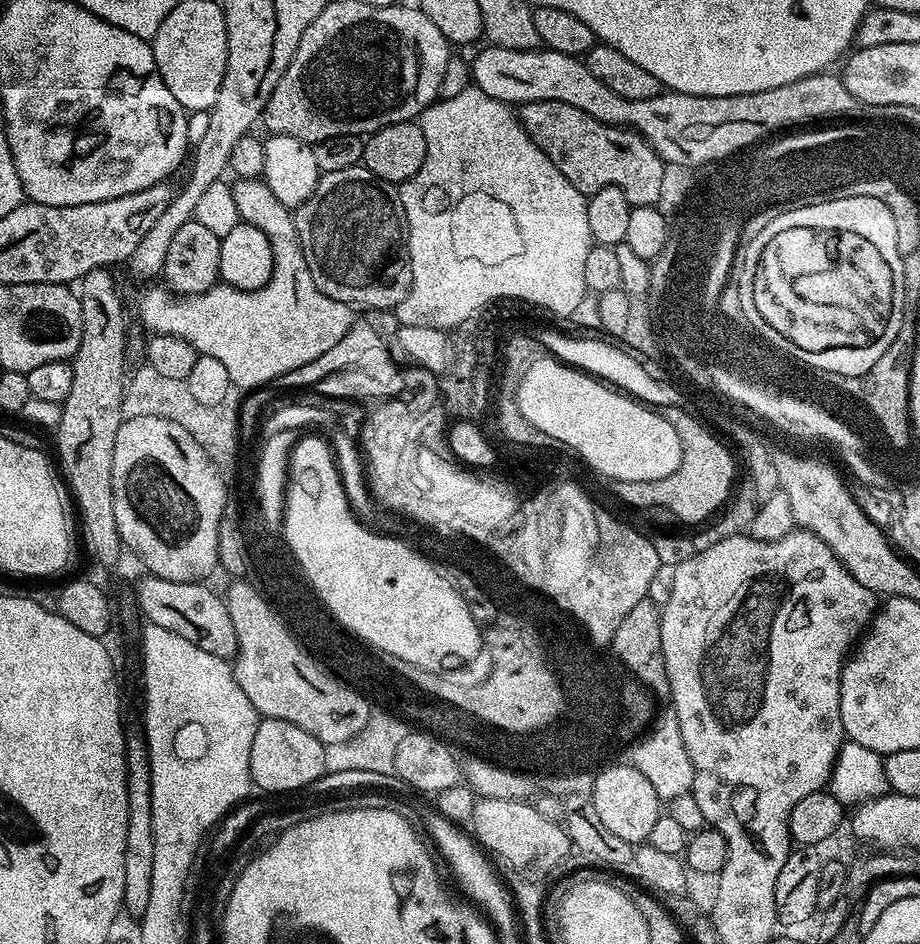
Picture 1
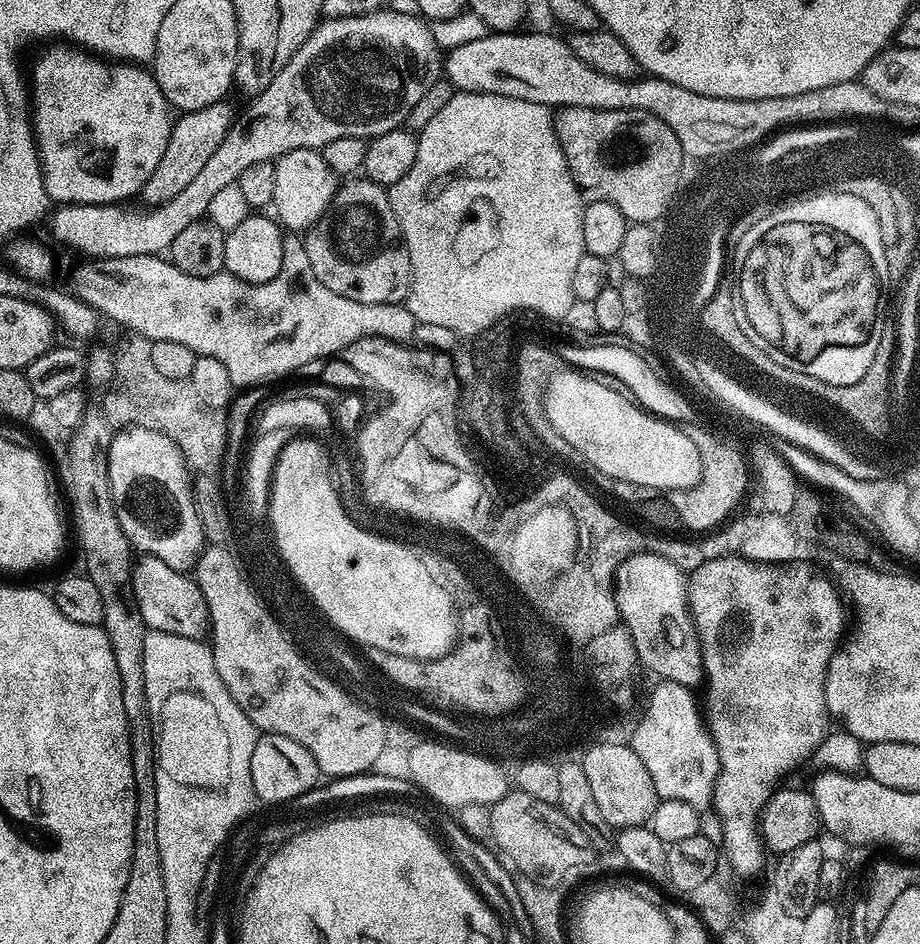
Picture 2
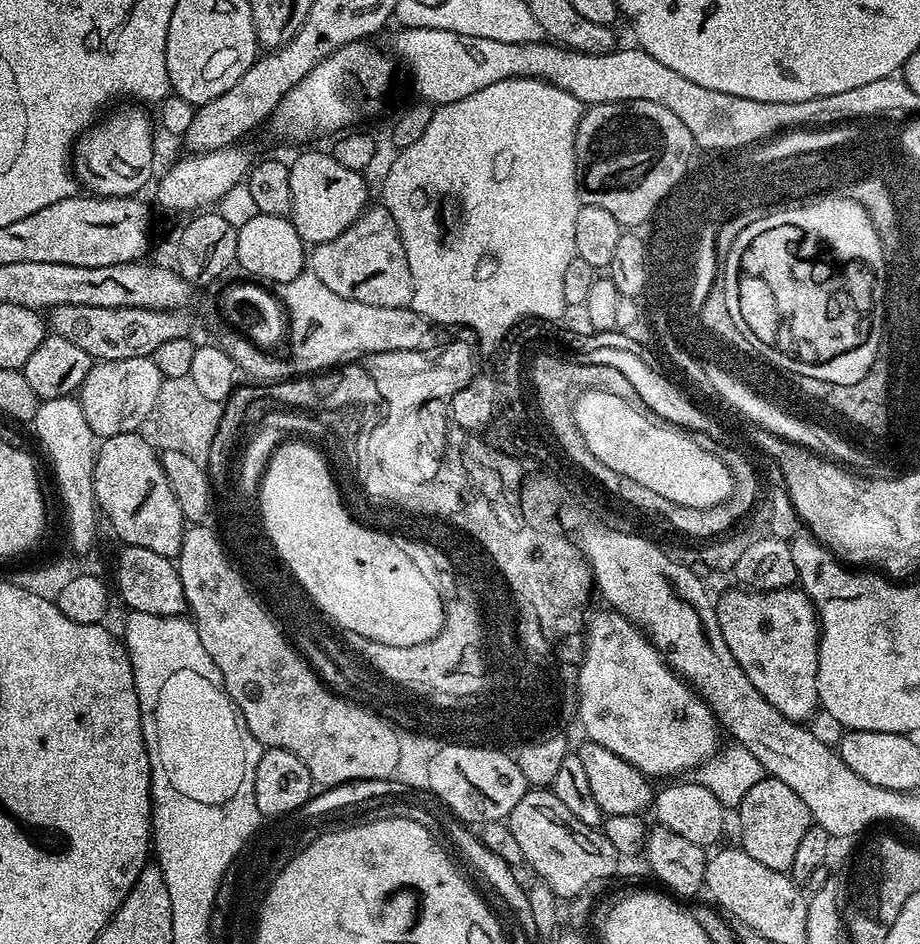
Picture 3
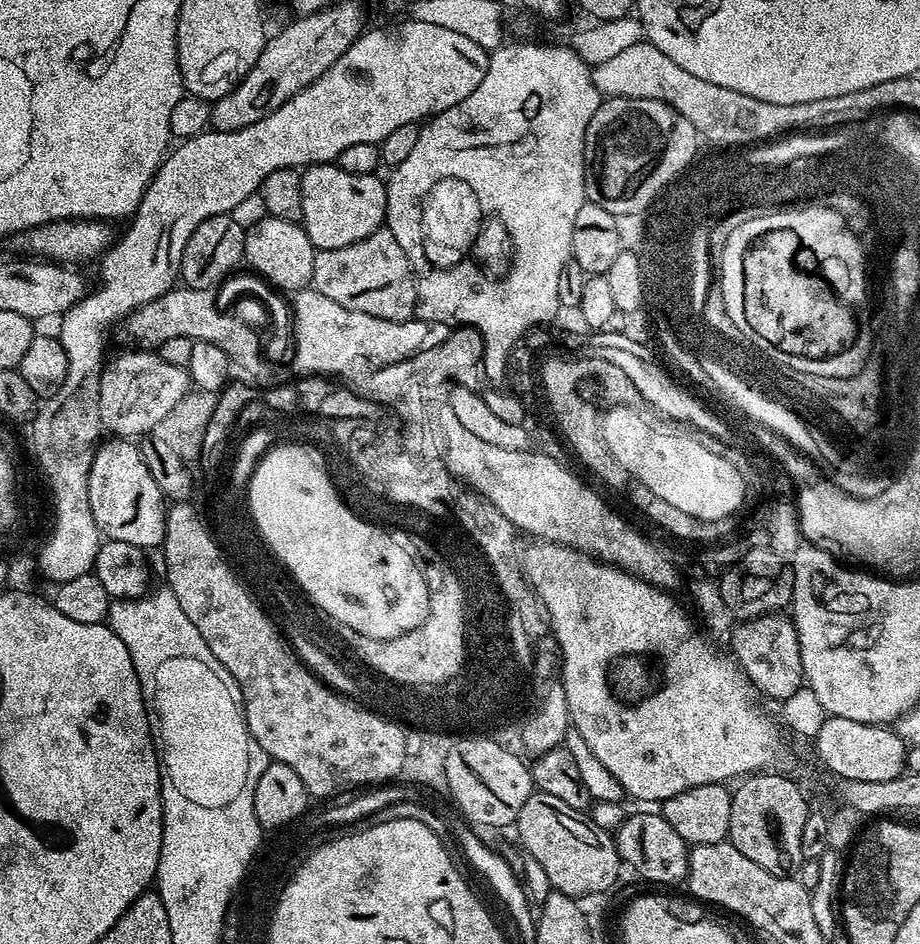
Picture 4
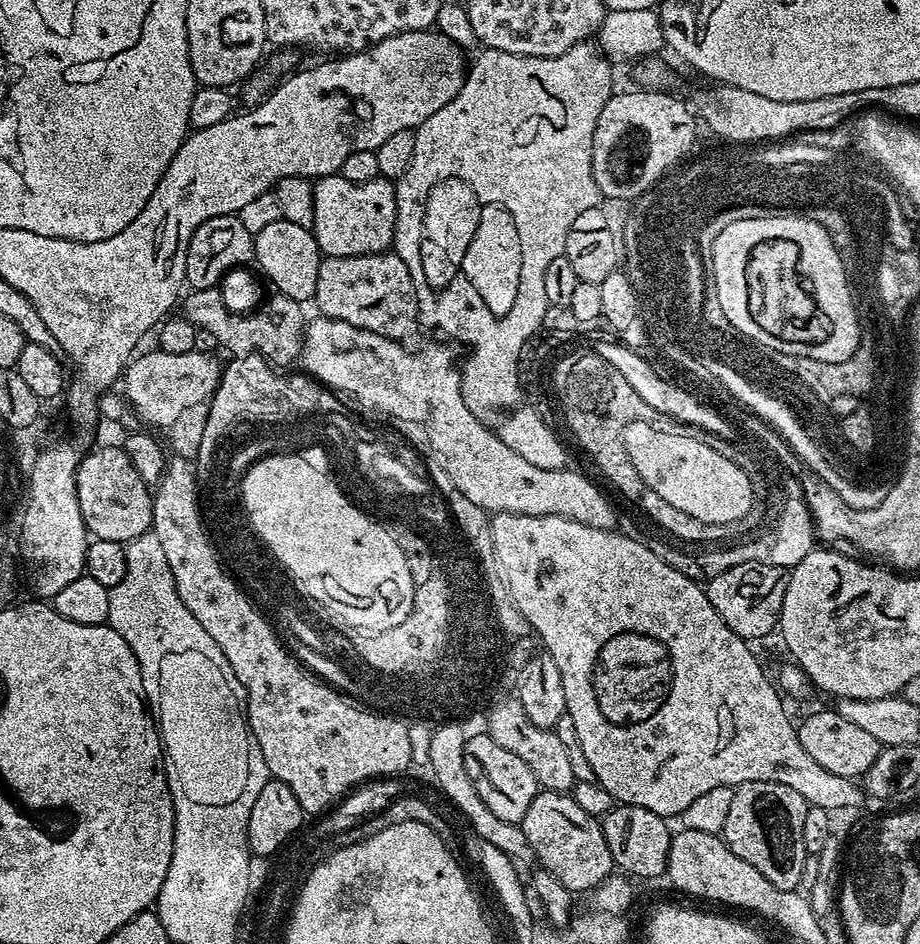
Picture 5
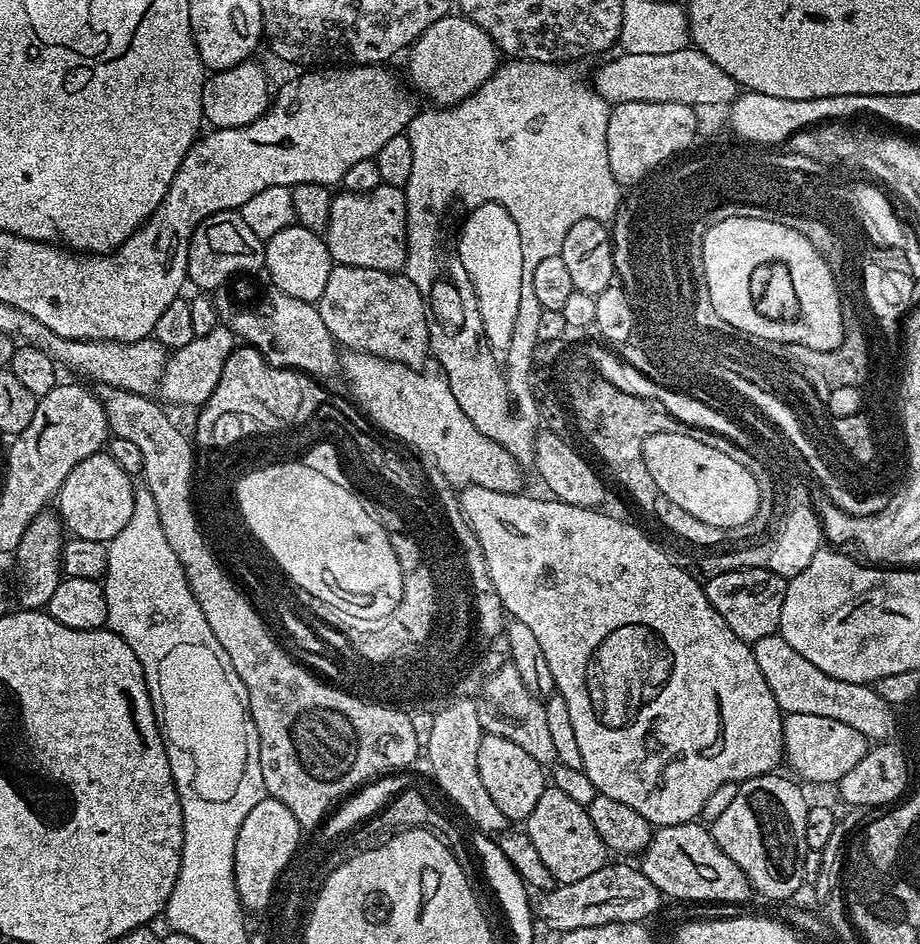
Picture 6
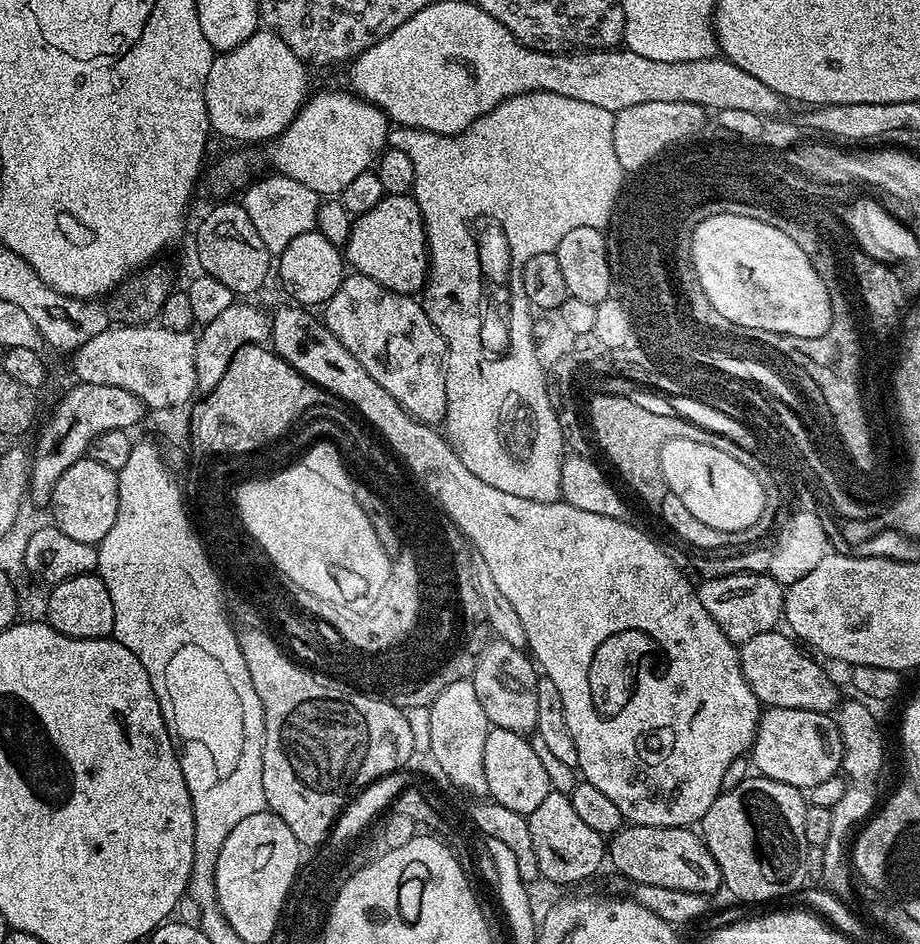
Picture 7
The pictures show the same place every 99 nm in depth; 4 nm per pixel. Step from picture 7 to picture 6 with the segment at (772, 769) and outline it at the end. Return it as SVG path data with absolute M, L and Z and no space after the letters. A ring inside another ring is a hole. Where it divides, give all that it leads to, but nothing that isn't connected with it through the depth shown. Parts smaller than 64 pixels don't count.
M793 712L784 716L784 755L786 764L789 764L797 772L795 775L801 781L809 780L812 784L839 785L842 774L847 774L868 753L869 747L870 741L865 736L858 734L858 730L853 730L850 726L838 722L838 718L822 718L818 714L794 714Z

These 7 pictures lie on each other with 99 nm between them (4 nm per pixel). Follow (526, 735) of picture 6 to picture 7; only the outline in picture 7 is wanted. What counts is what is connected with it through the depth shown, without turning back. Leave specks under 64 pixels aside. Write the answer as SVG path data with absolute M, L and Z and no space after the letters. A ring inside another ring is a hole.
M499 638L491 642L493 644L485 646L484 653L481 651L475 657L475 668L470 677L474 694L478 694L478 702L482 702L482 710L486 710L491 727L531 733L538 722L537 665L525 649L510 646L510 642Z

